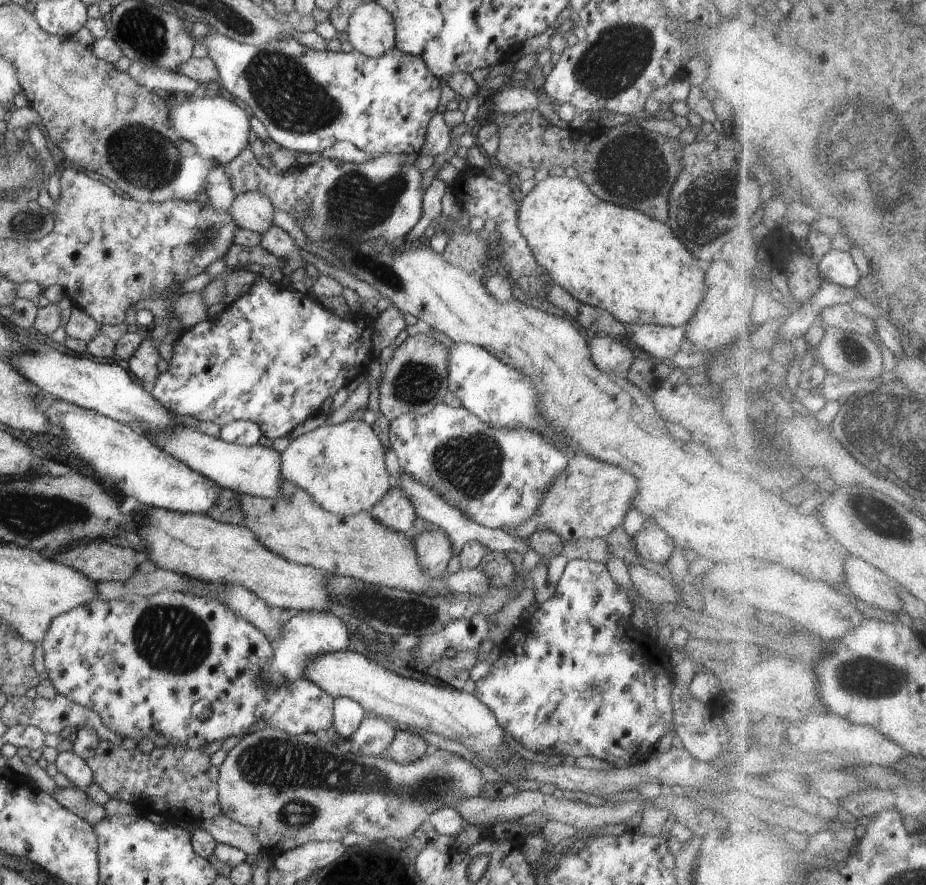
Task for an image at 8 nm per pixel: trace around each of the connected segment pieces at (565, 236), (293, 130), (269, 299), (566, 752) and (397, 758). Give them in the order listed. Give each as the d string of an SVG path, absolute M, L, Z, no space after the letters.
M549 176L543 182L536 183L535 188L527 196L520 197L517 224L520 233L523 234L530 251L533 253L536 263L547 272L557 286L564 288L575 300L610 312L612 316L626 326L659 325L664 327L678 327L682 326L682 324L688 324L690 320L693 320L692 316L696 314L698 306L702 304L702 300L706 296L704 272L698 266L698 260L684 248L684 244L678 237L672 236L673 231L666 224L662 224L662 222L650 218L648 214L642 214L642 212L636 211L635 209L620 207L619 205L600 200L579 178L571 180L566 176Z
M219 33L212 34L206 37L196 37L192 35L195 41L202 41L208 47L209 58L214 62L216 69L219 71L220 84L230 96L242 100L252 110L256 118L266 127L270 139L278 146L294 152L305 152L306 154L314 154L315 152L322 153L324 150L331 148L339 141L347 141L354 144L356 148L362 150L368 155L384 155L384 154L400 154L405 155L418 153L425 143L428 124L431 118L437 113L438 105L440 105L441 88L440 79L435 78L426 67L424 60L420 56L408 55L401 52L399 49L391 49L380 57L366 57L364 54L354 50L346 54L346 52L328 52L310 50L306 46L302 46L295 39L271 41L261 47L238 43Z
M259 270L257 271L257 275L259 276L259 280L254 284L249 292L246 292L243 296L240 296L238 300L236 300L232 305L228 305L227 308L218 316L216 319L207 319L206 321L200 322L199 324L193 325L192 328L188 328L184 330L178 340L174 342L172 346L172 358L170 358L170 361L168 363L170 366L168 366L168 370L166 372L159 373L159 376L156 378L156 381L153 382L154 386L152 386L152 397L155 400L158 400L160 404L162 404L168 411L179 414L182 416L192 416L192 418L195 418L196 420L203 422L213 422L216 423L221 428L225 425L228 425L230 422L243 419L248 420L251 422L254 422L255 424L258 424L260 426L260 429L262 430L263 436L268 437L269 439L276 439L281 437L286 437L286 434L292 432L298 425L303 423L306 419L311 419L318 413L320 413L321 406L323 402L326 400L326 398L333 397L341 388L346 388L348 385L350 385L358 376L361 374L364 374L370 364L372 364L373 360L378 358L378 355L373 350L373 335L374 330L372 327L372 322L369 322L368 317L363 314L363 312L358 312L362 314L362 318L357 317L355 320L353 320L352 312L349 313L349 315L346 318L340 318L340 316L336 316L336 314L331 314L330 310L326 310L324 306L315 298L311 297L309 293L301 294L300 292L297 292L295 289L293 289L291 286L284 286L281 283L270 283L268 278L266 279L262 274L260 274Z
M573 559L568 561L562 578L558 581L552 598L538 605L538 608L528 618L522 619L520 625L512 632L512 635L500 644L501 656L497 662L494 662L490 673L476 683L475 696L484 704L497 719L498 725L508 732L510 736L530 751L537 751L545 754L547 757L574 757L582 756L604 760L614 764L617 769L624 769L637 763L642 763L649 759L655 753L656 744L667 733L674 730L672 707L672 682L670 676L673 674L673 666L666 656L666 650L656 648L656 642L650 640L648 636L640 638L634 634L634 625L632 625L632 607L633 604L626 594L627 589L618 585L614 578L610 576L605 564L587 559Z
M398 730L395 732L394 741L381 756L404 765L423 758L430 749L423 738L412 730Z

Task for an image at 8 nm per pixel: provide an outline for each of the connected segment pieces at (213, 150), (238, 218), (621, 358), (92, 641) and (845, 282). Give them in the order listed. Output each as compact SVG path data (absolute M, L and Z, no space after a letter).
M222 96L196 98L171 103L167 120L183 140L190 142L205 159L228 165L249 144L251 130L248 114L240 106Z
M249 191L236 195L227 211L238 228L262 235L273 226L274 214L278 211L270 198L260 192Z
M594 334L587 342L594 365L603 372L626 379L633 362L634 352L624 346L621 338Z
M164 590L151 596L127 595L120 599L95 599L83 607L74 608L58 616L46 632L42 648L45 655L45 672L48 672L48 679L57 691L57 695L66 696L69 700L96 712L103 718L104 725L117 733L123 740L130 737L135 738L137 743L142 738L150 738L151 741L154 741L158 734L162 734L169 739L170 743L179 743L188 749L198 749L221 738L228 739L232 736L242 738L250 733L250 726L259 720L267 722L268 727L275 727L290 735L312 732L322 739L325 739L326 732L333 726L334 699L332 696L323 694L322 690L310 680L304 678L300 681L287 681L283 688L278 688L276 691L268 691L262 687L262 682L258 680L259 672L271 659L271 646L268 638L256 626L248 622L245 617L238 615L224 602L219 599L211 599L207 595Z
M833 250L822 258L820 264L822 276L844 287L858 288L863 280L862 270L858 268L856 258L849 252Z

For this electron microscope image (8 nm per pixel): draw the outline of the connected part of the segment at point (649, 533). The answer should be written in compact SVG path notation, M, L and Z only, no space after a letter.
M657 525L636 532L633 541L641 560L656 564L667 564L677 550L675 543Z

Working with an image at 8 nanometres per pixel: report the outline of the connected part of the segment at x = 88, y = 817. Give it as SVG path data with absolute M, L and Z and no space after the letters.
M74 787L68 789L58 788L52 796L69 812L86 820L92 827L107 816L104 806L96 804L84 791L80 791Z

